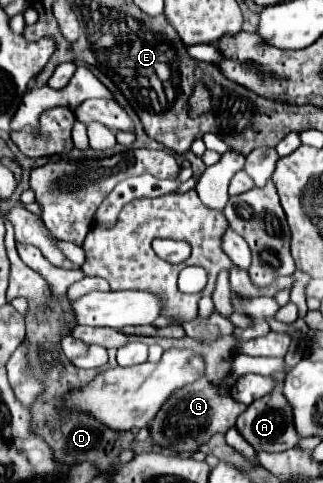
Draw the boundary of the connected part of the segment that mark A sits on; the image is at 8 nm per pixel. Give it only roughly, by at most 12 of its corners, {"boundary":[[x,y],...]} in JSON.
{"boundary":[[278,387],[236,429],[256,451],[288,451],[300,435]]}

